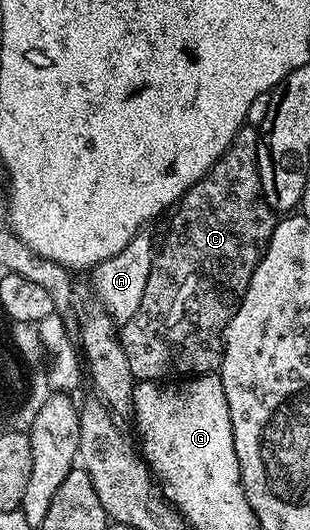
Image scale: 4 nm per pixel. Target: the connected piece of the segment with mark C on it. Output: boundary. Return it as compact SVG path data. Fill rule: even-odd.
M253 125L241 126L228 148L212 164L212 168L204 177L186 192L182 201L169 215L170 231L166 239L161 239L160 249L155 253L152 260L152 272L148 272L148 284L144 284L144 296L140 300L140 308L136 308L136 316L129 318L121 327L120 337L124 356L128 356L128 366L132 368L135 379L138 380L166 380L171 376L197 376L199 374L215 373L222 365L222 337L226 331L228 320L237 312L242 302L244 292L248 292L248 284L252 280L252 272L256 272L256 264L264 256L268 248L268 240L272 240L274 223L276 221L275 211L262 198L262 185L260 184L260 172L258 171L258 135L259 131Z

